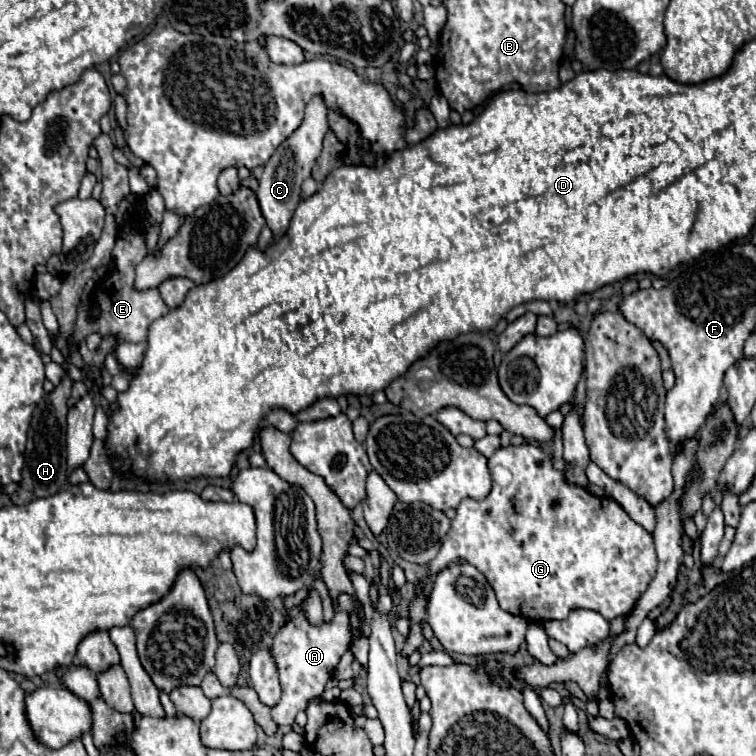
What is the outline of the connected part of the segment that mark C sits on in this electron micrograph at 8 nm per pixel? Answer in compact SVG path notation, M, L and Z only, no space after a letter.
M315 95L305 107L305 117L303 117L303 123L299 125L299 129L295 129L295 133L291 133L291 137L287 137L287 141L283 141L283 145L279 145L279 149L275 149L271 159L265 163L265 171L259 179L257 199L261 205L263 217L269 225L269 229L273 231L275 239L287 231L293 211L301 201L301 183L307 177L311 177L311 167L321 153L321 141L329 129L327 111L329 109L323 105L323 97Z

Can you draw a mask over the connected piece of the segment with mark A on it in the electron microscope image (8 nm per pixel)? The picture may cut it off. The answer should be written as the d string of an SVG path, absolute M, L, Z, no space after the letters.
M341 593L333 601L333 611L335 617L333 621L323 625L311 625L305 617L305 613L299 613L291 617L283 627L273 637L271 645L271 655L275 657L279 681L281 681L281 699L275 707L271 707L271 717L273 721L279 721L279 725L293 725L295 715L307 707L307 701L311 697L317 697L323 693L327 679L333 677L335 665L339 663L341 655L351 647L353 641L353 629L351 629L351 613L359 611L359 629L365 623L365 613L363 613L363 603L357 599L357 595Z

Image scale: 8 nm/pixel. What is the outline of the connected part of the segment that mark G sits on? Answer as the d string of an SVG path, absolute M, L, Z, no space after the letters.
M535 443L497 449L489 459L489 469L493 477L491 493L483 501L461 501L445 543L429 563L429 575L437 575L451 561L467 561L487 577L499 605L527 621L565 619L573 609L593 609L611 621L635 605L655 577L657 555L651 533L631 521L619 503L565 483L561 471L553 469L549 455Z

